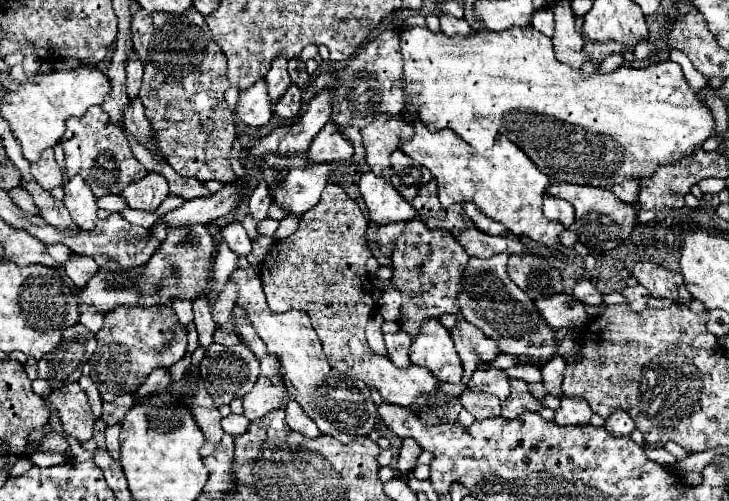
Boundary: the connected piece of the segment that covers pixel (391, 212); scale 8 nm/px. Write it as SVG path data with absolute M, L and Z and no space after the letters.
M366 171L360 179L360 193L368 205L368 213L374 223L384 225L392 221L410 221L416 217L412 203L402 199L392 183L382 175Z

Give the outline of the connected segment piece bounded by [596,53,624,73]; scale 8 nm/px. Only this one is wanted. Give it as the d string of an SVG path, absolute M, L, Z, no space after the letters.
M620 53L608 56L599 66L597 73L609 73L621 66L624 58Z

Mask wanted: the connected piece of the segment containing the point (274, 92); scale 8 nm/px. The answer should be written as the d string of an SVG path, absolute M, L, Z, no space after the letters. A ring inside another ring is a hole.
M284 57L274 59L272 69L266 75L266 85L268 85L268 95L274 103L280 101L286 87L290 87L290 77L288 77L288 71L286 71L286 59Z

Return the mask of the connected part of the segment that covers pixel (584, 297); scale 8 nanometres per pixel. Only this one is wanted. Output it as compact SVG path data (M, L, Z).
M582 279L576 283L572 295L580 301L580 303L586 303L586 305L600 305L602 301L602 295L596 291L596 287L588 281L588 279Z

